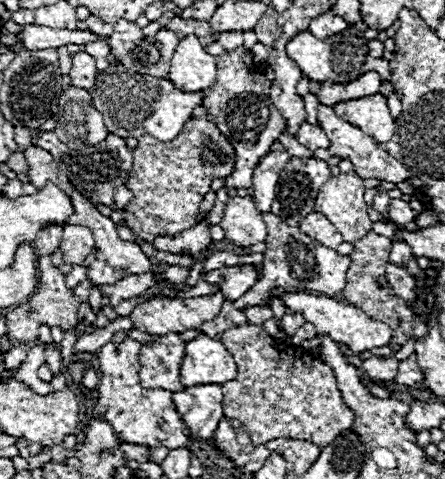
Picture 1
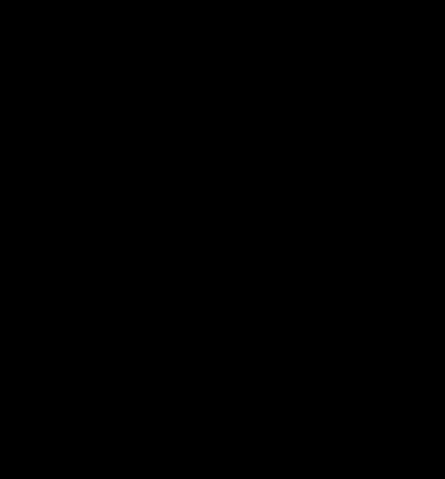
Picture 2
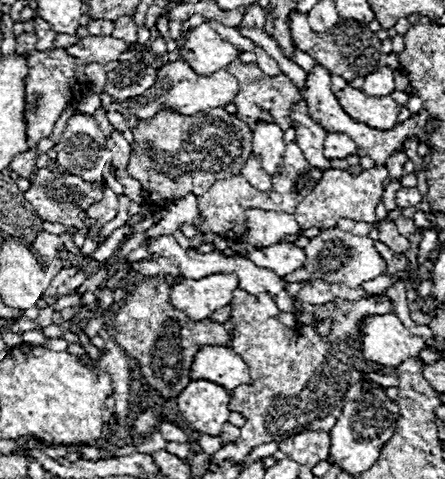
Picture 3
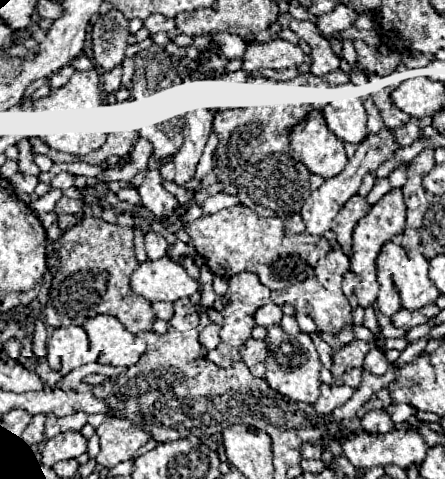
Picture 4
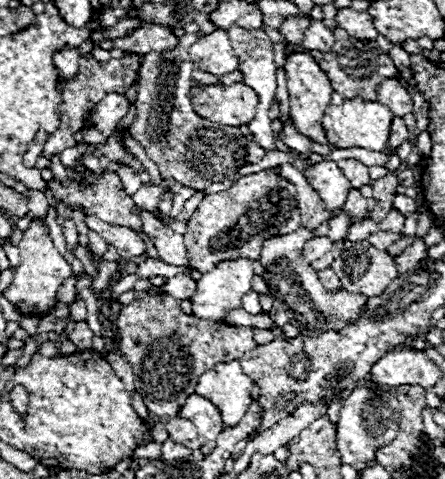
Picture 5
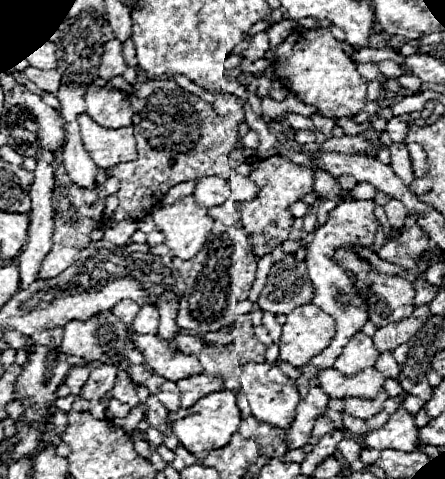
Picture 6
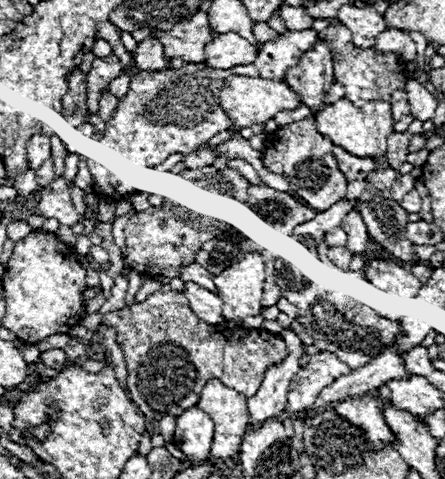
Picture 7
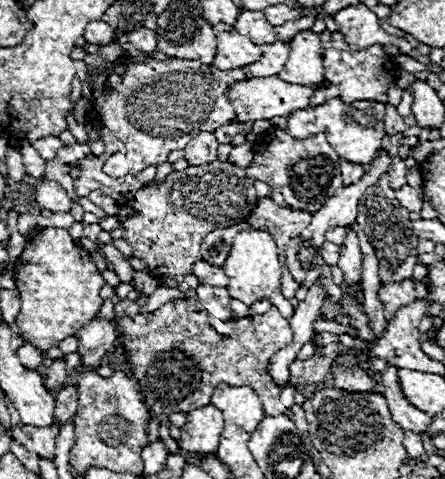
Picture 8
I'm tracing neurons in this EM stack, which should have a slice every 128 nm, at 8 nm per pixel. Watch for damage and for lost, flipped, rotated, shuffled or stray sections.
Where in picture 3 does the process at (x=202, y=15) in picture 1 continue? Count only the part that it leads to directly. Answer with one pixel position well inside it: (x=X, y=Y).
(x=182, y=12)

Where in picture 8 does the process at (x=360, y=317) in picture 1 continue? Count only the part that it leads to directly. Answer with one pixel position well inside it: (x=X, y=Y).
(x=429, y=392)

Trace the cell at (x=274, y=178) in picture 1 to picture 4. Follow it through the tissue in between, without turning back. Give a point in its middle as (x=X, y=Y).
(x=319, y=209)

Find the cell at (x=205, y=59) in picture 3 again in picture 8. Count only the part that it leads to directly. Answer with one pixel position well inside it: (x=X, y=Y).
(x=235, y=51)

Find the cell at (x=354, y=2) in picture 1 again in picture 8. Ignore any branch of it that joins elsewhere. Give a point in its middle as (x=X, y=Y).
(x=359, y=25)

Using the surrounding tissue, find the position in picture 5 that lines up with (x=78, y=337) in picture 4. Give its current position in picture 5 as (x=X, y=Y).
(x=199, y=401)

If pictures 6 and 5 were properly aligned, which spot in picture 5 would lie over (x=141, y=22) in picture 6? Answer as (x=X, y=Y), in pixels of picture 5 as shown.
(x=117, y=459)

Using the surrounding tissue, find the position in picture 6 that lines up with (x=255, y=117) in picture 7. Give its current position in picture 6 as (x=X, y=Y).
(x=283, y=330)

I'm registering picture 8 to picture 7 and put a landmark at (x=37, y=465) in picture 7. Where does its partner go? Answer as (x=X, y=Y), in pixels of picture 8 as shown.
(x=44, y=467)

